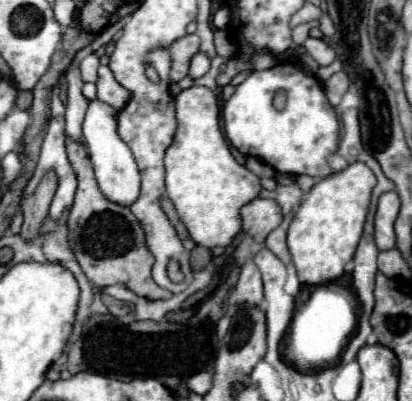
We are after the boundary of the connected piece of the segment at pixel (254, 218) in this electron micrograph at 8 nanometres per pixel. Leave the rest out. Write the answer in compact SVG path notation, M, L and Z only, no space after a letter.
M253 199L241 209L243 229L255 237L257 241L265 241L265 237L281 223L283 215L275 201L271 199Z

